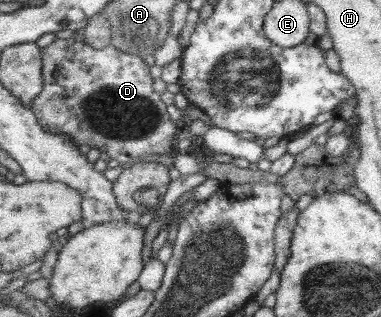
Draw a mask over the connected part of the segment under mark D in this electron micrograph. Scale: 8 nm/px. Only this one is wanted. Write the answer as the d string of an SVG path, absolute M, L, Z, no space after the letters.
M71 37L68 39L56 38L50 45L41 48L41 60L44 87L42 91L36 95L36 99L30 103L29 107L33 110L38 125L41 125L46 133L62 133L64 137L70 137L70 141L72 141L74 145L89 145L90 149L99 149L110 155L111 159L115 159L121 165L128 163L129 159L138 159L138 157L142 157L142 155L172 155L177 152L175 146L179 141L177 136L180 129L176 126L176 123L172 121L168 112L166 112L166 104L160 99L160 94L154 91L149 66L140 56L118 51L114 45L106 46L104 49L94 49L94 47L90 47L90 45L84 43L81 38Z

